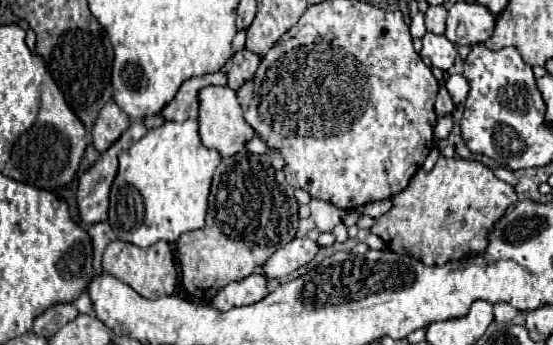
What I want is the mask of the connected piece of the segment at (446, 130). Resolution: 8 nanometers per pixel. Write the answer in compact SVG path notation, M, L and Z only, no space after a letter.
M447 114L447 116L441 116L437 118L437 126L435 126L435 142L447 138L453 130L453 118Z

